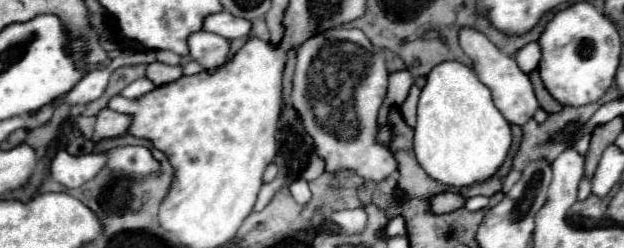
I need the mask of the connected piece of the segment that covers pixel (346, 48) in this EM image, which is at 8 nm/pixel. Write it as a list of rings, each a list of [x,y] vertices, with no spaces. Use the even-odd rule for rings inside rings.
[[[330,29],[322,35],[314,35],[298,49],[292,105],[300,113],[306,133],[314,137],[318,155],[326,161],[326,171],[348,169],[360,177],[382,181],[398,171],[398,163],[388,147],[376,143],[376,119],[378,109],[386,97],[388,69],[382,55],[374,49],[370,39],[360,29]]]

